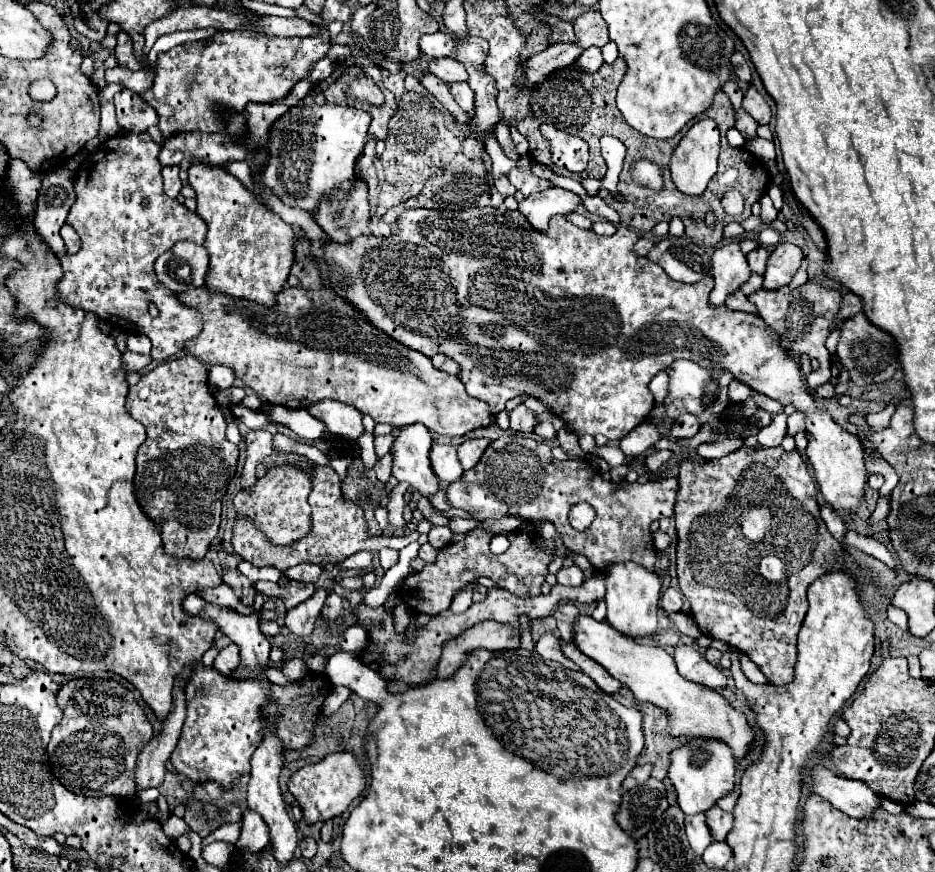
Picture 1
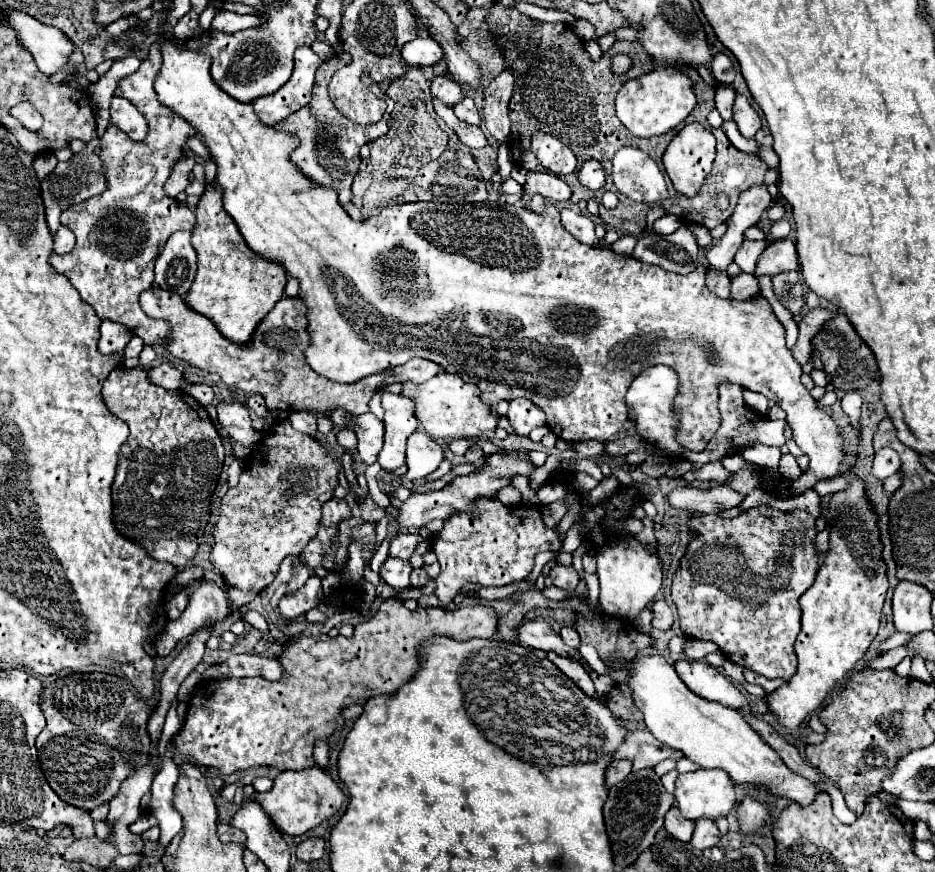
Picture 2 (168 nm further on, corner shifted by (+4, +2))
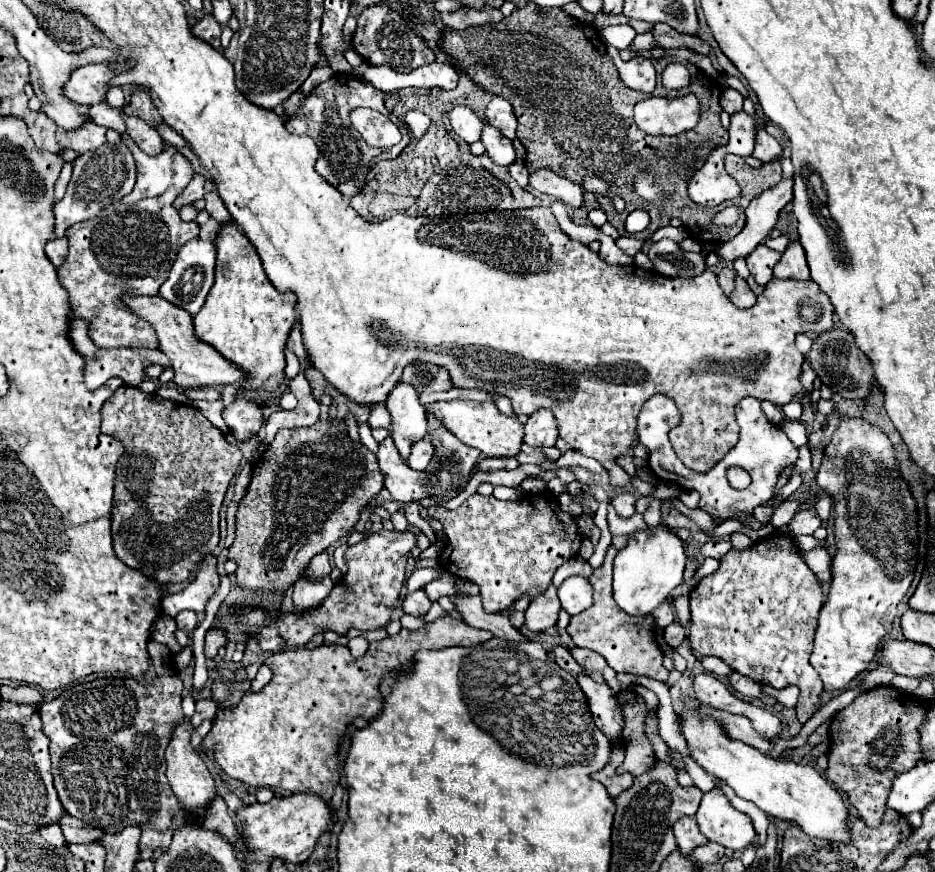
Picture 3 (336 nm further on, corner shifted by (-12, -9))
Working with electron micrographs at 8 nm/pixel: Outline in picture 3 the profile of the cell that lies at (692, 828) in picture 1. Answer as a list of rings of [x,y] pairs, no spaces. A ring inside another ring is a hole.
[[[694,817],[678,819],[678,821],[674,823],[674,835],[676,835],[676,841],[678,841],[678,849],[680,849],[684,855],[690,855],[690,851],[692,851],[694,847],[708,843],[708,839],[700,833],[698,823],[696,823]]]

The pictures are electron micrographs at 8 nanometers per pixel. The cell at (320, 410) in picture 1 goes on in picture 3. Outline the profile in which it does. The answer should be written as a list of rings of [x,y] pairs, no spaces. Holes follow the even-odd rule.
[[[440,425],[440,427],[434,427],[434,431],[432,431],[432,447],[434,447],[436,451],[434,451],[430,469],[428,469],[428,471],[412,471],[412,469],[404,463],[404,459],[400,457],[400,453],[396,451],[392,439],[384,439],[384,441],[380,443],[378,463],[380,463],[380,469],[382,469],[384,477],[386,477],[386,489],[390,491],[390,495],[392,495],[394,501],[398,501],[398,503],[410,503],[410,501],[418,501],[418,499],[422,499],[422,497],[432,497],[436,503],[446,503],[446,501],[454,499],[460,491],[464,491],[464,487],[468,485],[468,481],[470,481],[470,477],[472,477],[472,465],[476,465],[476,461],[478,461],[478,457],[480,457],[480,451],[476,451],[476,449],[466,447],[464,443],[460,443],[460,441],[458,441],[446,427],[442,427],[442,425]]]

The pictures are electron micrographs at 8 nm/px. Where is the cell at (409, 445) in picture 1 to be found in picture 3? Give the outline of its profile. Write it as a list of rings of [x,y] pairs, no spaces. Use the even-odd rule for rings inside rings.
[[[396,383],[386,399],[386,409],[390,411],[390,435],[396,449],[406,459],[414,441],[420,441],[428,433],[426,409],[418,401],[418,391],[408,383]]]

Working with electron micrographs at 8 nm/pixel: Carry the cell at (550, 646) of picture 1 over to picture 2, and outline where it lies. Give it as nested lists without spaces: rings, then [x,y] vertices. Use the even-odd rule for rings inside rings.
[[[548,652],[548,660],[550,662],[554,662],[568,678],[572,678],[588,696],[592,696],[592,698],[596,698],[596,690],[594,690],[594,682],[592,682],[592,678],[590,678],[590,674],[584,670],[584,666],[580,664],[580,662],[576,662],[576,660],[570,660],[570,658],[562,658],[562,656],[558,656],[558,654],[554,654],[554,652]]]

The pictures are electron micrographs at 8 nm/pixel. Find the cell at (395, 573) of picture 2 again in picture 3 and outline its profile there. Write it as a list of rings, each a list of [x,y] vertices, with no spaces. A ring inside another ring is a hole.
[[[418,589],[418,591],[414,591],[414,593],[408,593],[408,595],[404,597],[404,601],[402,601],[404,613],[414,615],[414,617],[424,617],[424,615],[430,611],[430,607],[432,607],[432,603],[428,601],[428,597],[424,595],[422,589]]]

